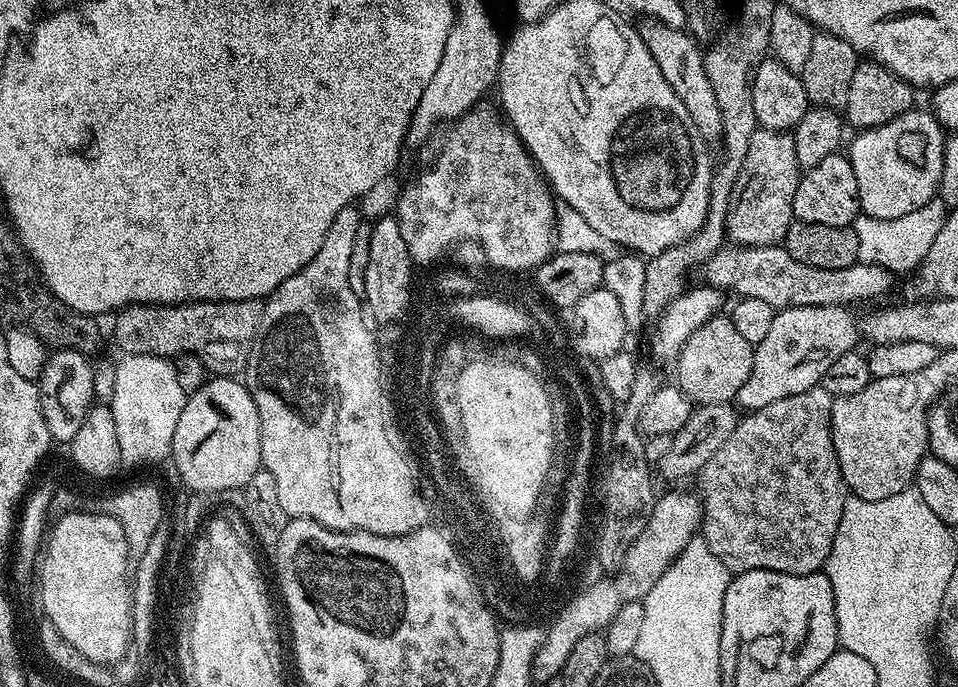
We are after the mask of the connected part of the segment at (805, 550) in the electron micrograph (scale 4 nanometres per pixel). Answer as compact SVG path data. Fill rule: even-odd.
M817 386L810 390L802 390L802 394L794 394L790 398L778 398L778 402L770 402L770 406L759 408L757 412L748 412L741 419L734 434L730 434L730 438L726 438L725 444L718 449L718 454L714 454L714 458L710 458L710 462L706 462L704 468L699 472L700 488L698 487L698 495L704 510L702 539L710 546L714 558L718 558L718 562L722 562L722 566L726 566L729 573L774 570L795 576L805 576L811 572L821 571L828 561L830 546L834 546L834 534L838 534L838 522L842 518L846 499L844 479L838 466L838 454L834 450L834 442L832 441L833 399L825 388Z

